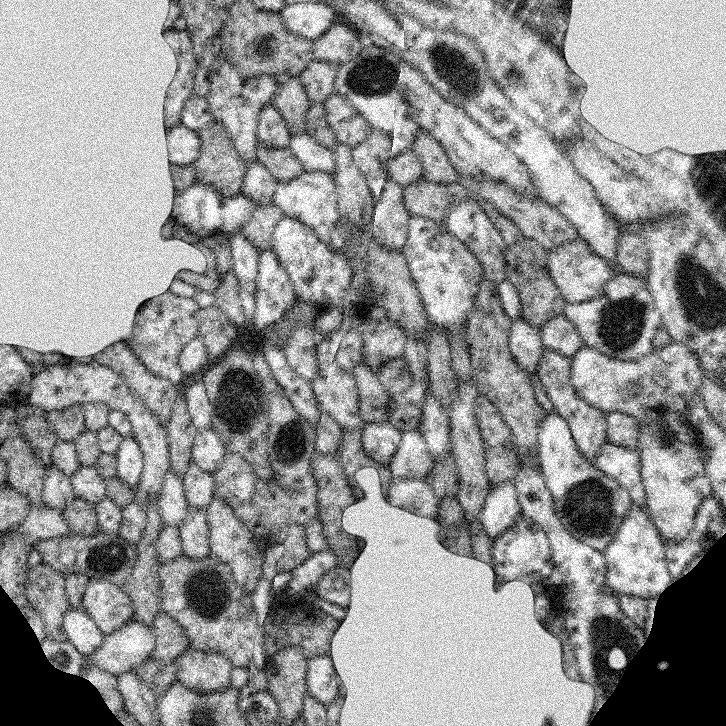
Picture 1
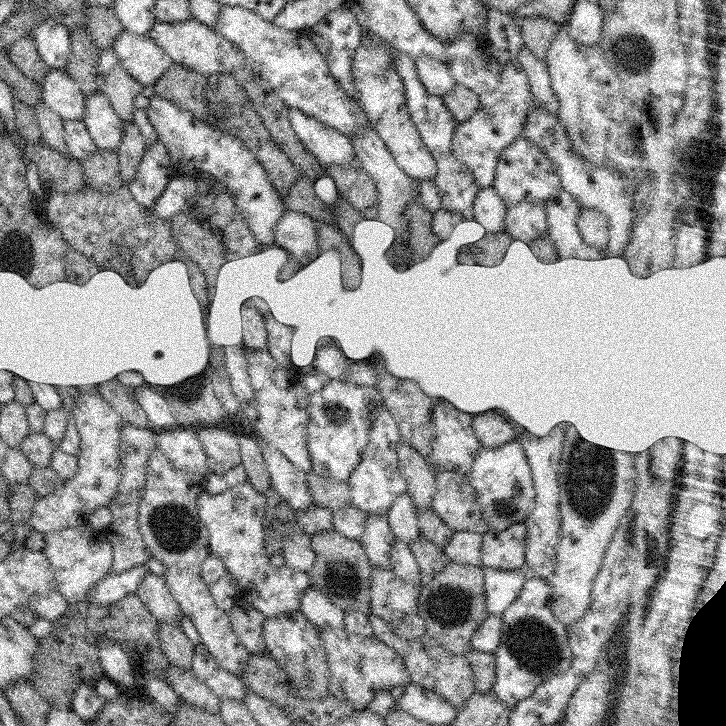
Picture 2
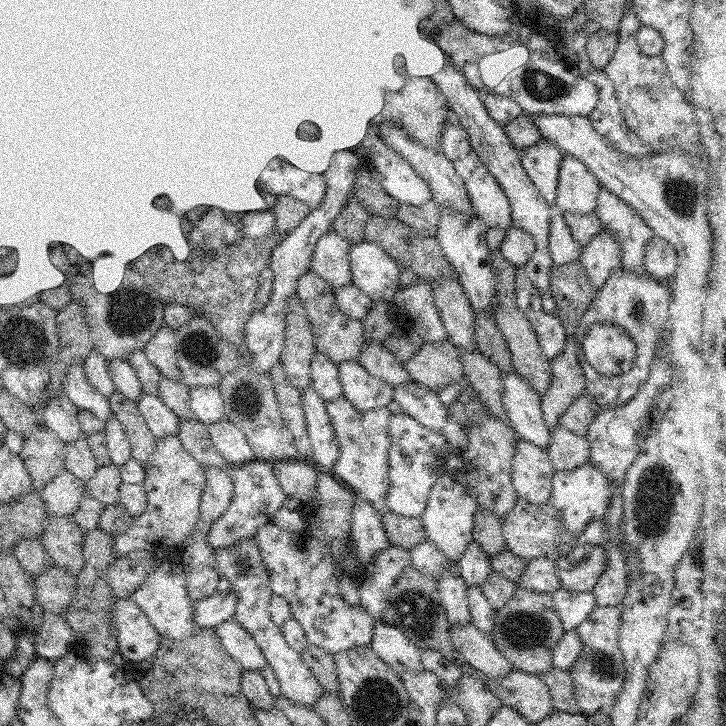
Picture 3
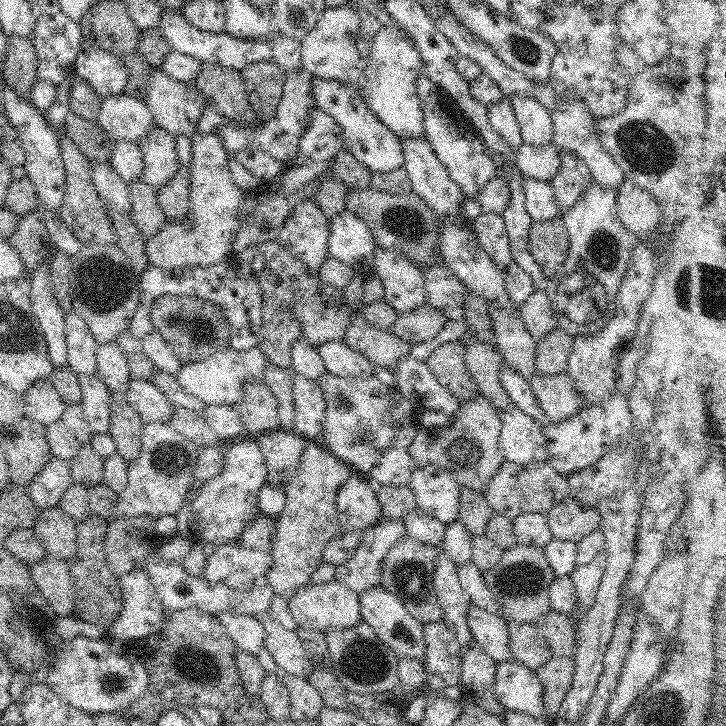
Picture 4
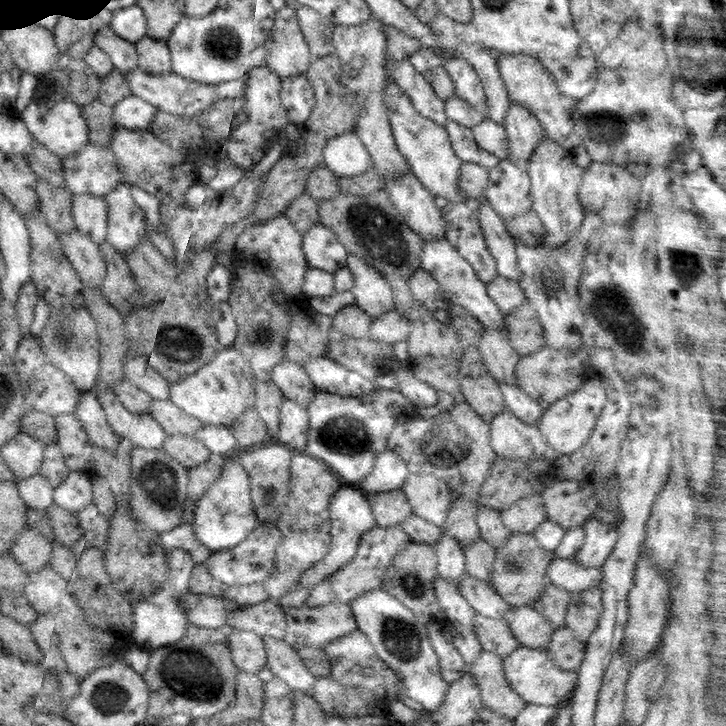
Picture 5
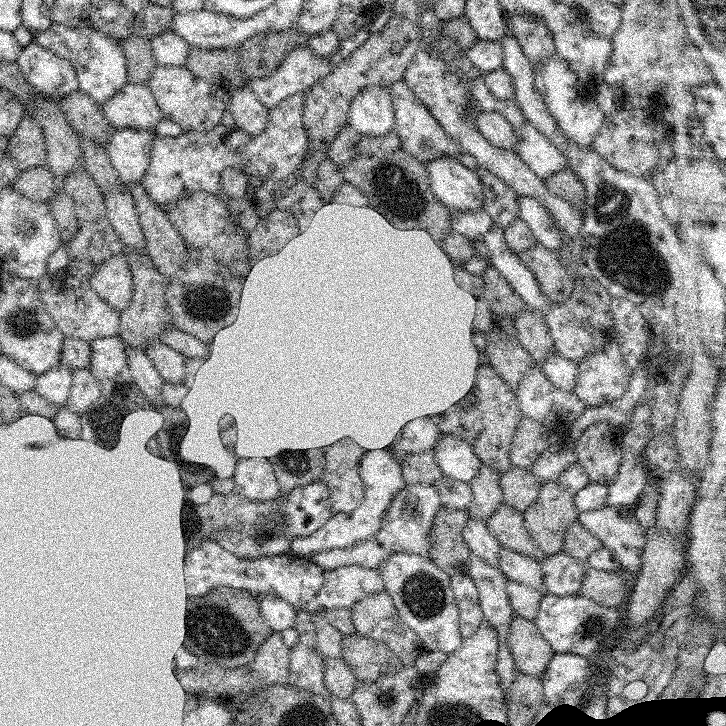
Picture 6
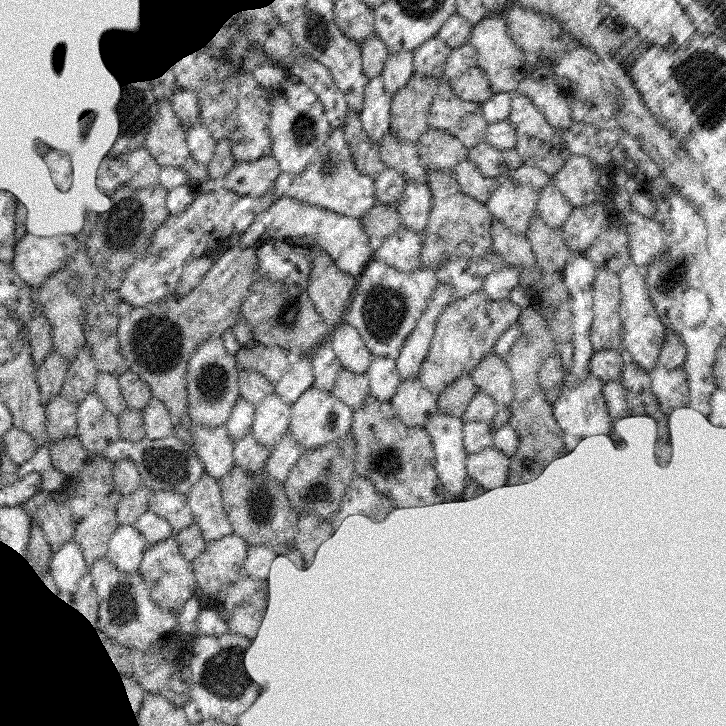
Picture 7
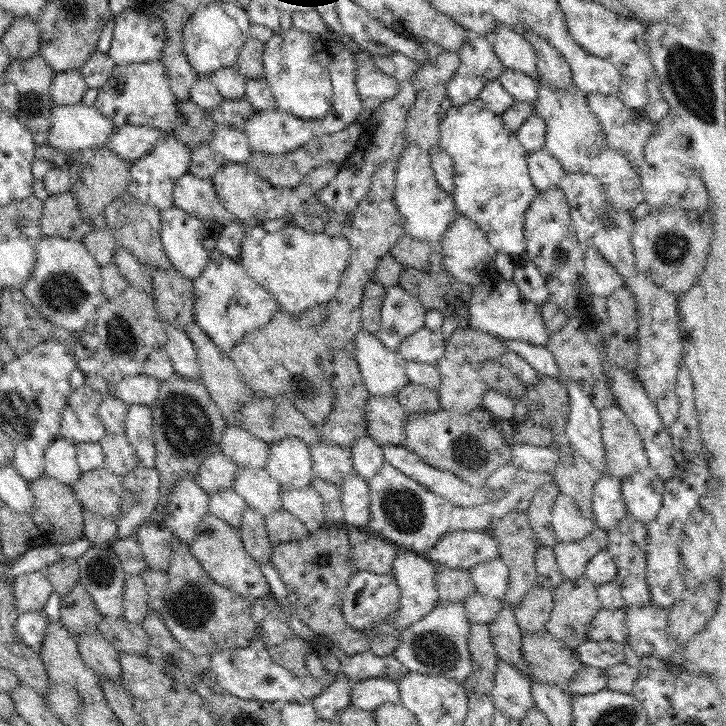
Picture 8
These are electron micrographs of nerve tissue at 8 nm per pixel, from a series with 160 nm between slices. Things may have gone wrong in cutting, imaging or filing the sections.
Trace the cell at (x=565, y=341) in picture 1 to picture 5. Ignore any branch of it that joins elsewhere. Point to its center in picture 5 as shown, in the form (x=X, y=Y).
(x=509, y=192)

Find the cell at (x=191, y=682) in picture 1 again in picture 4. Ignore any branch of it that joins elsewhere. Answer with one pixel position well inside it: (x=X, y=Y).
(x=21, y=199)

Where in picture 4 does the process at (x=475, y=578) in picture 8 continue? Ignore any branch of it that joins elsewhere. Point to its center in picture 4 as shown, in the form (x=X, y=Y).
(x=437, y=494)

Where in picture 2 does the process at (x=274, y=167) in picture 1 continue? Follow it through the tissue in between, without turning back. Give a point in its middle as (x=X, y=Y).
(x=377, y=542)

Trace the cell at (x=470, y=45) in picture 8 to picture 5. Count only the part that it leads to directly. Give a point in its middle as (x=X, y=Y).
(x=532, y=16)

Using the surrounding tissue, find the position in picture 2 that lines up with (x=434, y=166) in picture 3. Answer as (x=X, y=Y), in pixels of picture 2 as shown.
(x=369, y=140)

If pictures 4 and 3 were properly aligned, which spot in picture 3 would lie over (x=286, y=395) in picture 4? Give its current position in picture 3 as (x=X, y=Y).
(x=307, y=431)

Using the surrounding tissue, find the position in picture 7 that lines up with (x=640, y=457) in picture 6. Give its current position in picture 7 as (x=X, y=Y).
(x=561, y=106)

